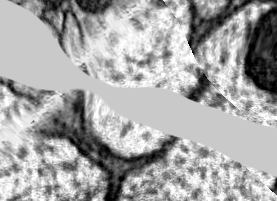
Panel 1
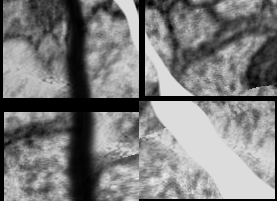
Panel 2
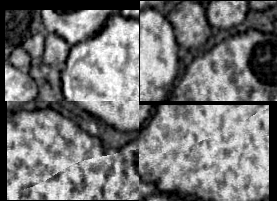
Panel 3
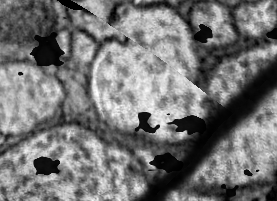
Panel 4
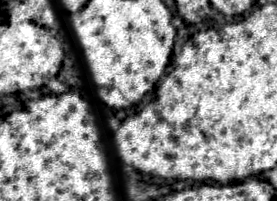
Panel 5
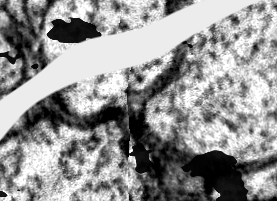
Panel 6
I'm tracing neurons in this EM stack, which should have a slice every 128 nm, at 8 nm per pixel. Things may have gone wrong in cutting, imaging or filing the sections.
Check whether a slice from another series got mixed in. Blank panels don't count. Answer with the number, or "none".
none

